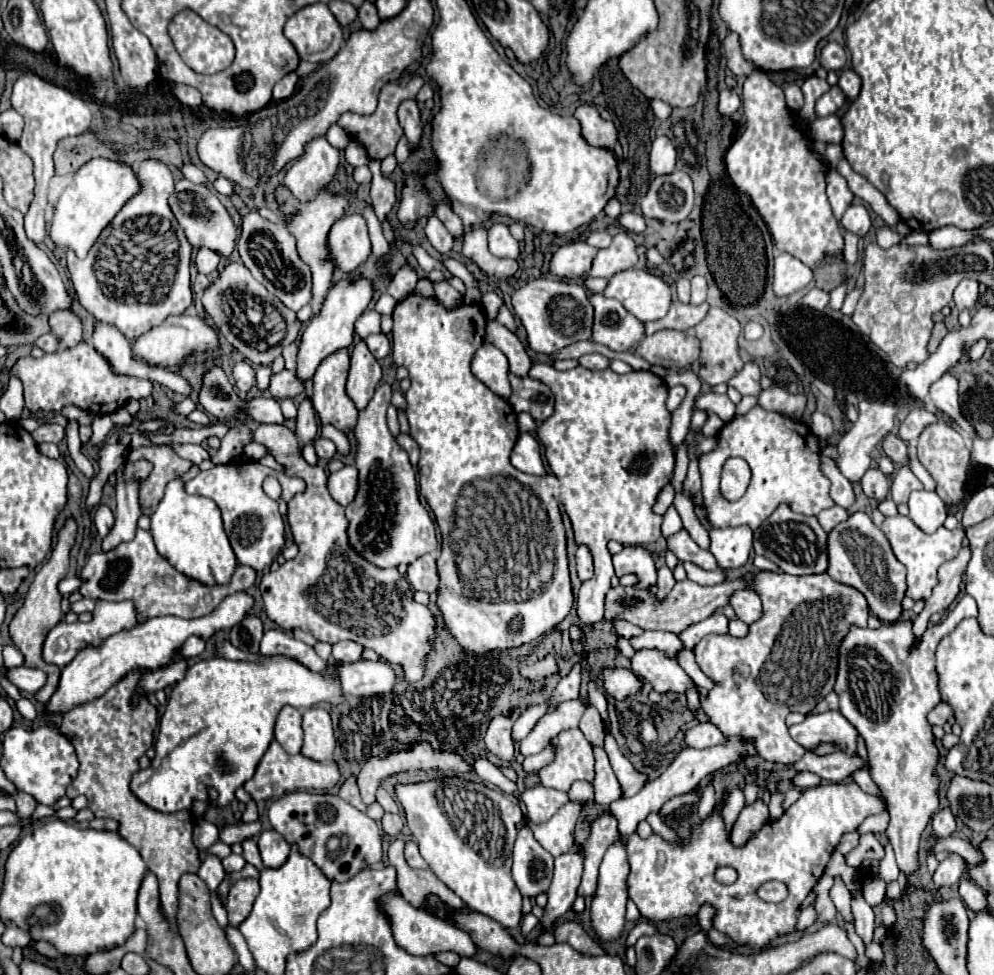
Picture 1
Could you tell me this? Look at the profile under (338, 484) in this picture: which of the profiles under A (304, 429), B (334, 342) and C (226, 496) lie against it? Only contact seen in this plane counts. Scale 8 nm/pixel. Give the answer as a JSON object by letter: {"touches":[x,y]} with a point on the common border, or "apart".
{"A":"apart","B":"apart","C":"apart"}

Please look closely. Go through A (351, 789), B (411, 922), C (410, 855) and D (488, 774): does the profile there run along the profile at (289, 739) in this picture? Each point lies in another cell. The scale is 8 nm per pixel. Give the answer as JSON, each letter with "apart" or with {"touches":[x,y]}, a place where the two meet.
{"A":"apart","B":"apart","C":"apart","D":"apart"}

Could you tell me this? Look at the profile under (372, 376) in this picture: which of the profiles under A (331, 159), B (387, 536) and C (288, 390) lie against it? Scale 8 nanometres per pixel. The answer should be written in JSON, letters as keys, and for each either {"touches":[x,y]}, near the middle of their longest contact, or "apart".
{"A":"apart","B":{"touches":[370,399]},"C":"apart"}

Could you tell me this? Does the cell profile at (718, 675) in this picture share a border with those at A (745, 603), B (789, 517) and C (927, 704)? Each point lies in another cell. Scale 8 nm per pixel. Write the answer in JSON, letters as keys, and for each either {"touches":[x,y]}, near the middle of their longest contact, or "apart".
{"A":{"touches":[761,603]},"B":{"touches":[802,575]},"C":{"touches":[838,649]}}

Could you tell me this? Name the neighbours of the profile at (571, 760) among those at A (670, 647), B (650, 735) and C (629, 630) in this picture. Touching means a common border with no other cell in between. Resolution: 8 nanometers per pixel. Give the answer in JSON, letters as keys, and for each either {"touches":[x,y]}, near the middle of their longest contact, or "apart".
{"A":"apart","B":"apart","C":"apart"}

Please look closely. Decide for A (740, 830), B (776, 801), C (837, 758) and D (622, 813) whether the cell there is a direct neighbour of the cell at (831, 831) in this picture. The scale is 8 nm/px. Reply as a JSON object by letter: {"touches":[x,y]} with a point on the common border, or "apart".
{"A":{"touches":[749,838]},"B":{"touches":[778,817]},"C":{"touches":[837,782]},"D":{"touches":[618,827]}}

